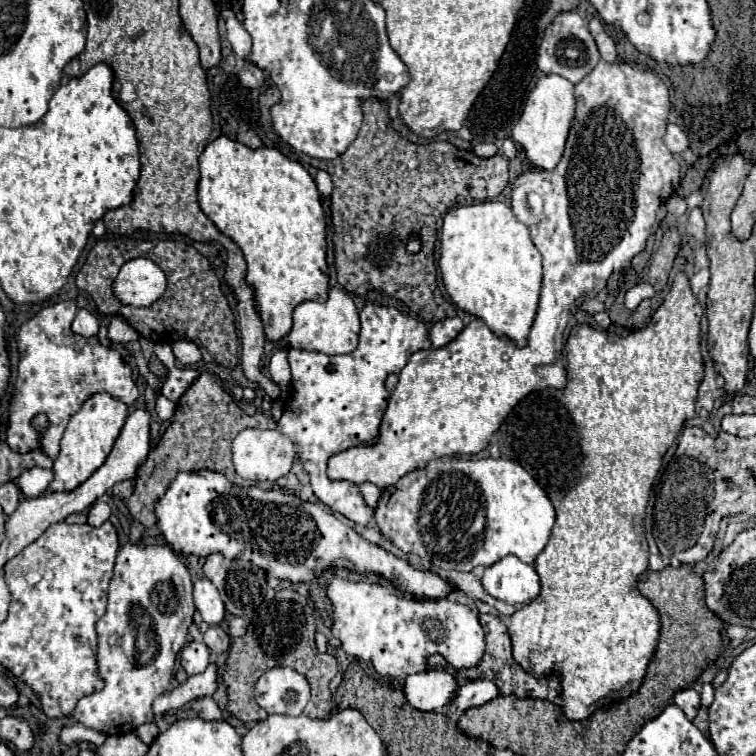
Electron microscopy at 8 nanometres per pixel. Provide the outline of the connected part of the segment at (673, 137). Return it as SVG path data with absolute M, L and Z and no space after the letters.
M672 123L668 125L664 143L666 143L666 147L668 147L672 153L676 153L676 155L680 155L682 151L688 149L688 137L684 135L684 131L682 131L678 125L672 125Z

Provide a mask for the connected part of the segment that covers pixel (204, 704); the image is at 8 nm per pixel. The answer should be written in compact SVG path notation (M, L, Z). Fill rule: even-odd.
M200 697L200 699L194 699L192 701L192 709L196 711L196 715L200 719L206 719L206 721L214 721L214 719L220 719L222 713L218 709L218 705L214 703L212 697Z

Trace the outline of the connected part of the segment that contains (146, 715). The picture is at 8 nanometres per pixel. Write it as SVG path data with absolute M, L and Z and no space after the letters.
M126 543L120 547L114 567L114 577L108 591L106 615L96 623L98 635L98 675L104 681L100 691L82 697L74 709L74 719L90 729L106 735L124 735L134 731L138 725L154 719L152 701L162 695L172 679L178 651L186 645L188 627L194 617L194 583L186 565L174 555L168 545L136 545Z

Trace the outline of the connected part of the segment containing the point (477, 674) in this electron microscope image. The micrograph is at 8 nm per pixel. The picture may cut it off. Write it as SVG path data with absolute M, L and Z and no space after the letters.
M480 615L480 625L486 633L486 655L484 655L484 661L476 667L476 669L462 669L458 671L460 677L468 679L468 681L474 681L474 679L490 679L500 695L516 695L516 697L538 697L538 699L548 699L548 701L558 701L560 697L560 679L556 675L550 675L542 681L538 681L536 677L530 677L512 657L512 645L510 645L510 637L508 637L508 629L506 625L494 617L494 615Z

